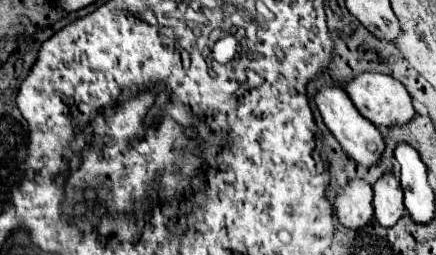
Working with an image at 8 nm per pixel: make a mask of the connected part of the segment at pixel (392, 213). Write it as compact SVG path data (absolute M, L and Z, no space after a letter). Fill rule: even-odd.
M384 173L374 185L374 217L380 225L392 227L404 213L404 195L394 173Z

